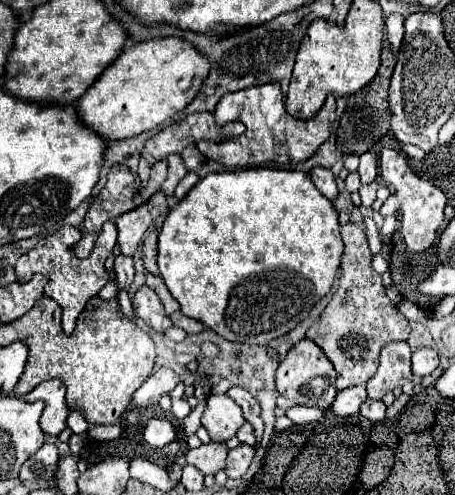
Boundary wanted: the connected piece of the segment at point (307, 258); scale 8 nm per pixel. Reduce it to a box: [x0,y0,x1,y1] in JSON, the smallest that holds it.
[158,169,342,343]

